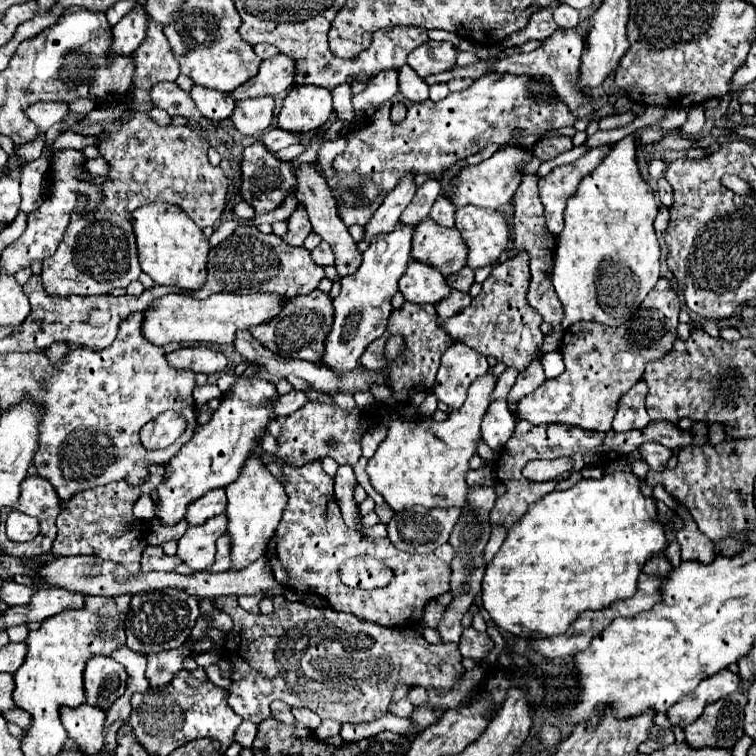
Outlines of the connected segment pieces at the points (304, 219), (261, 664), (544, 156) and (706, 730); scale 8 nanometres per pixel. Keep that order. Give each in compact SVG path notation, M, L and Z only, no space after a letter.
M297 209L297 211L291 215L291 219L287 221L287 225L289 225L289 231L287 231L287 235L285 235L283 239L291 246L302 246L305 238L312 231L308 215L299 214L299 209Z
M283 595L273 597L275 611L271 615L255 615L251 625L245 629L243 613L245 609L239 607L237 597L217 597L217 607L233 617L233 631L227 635L227 643L223 647L223 655L235 667L231 675L233 685L229 689L229 705L231 709L253 723L261 723L271 717L269 705L271 701L279 699L285 701L289 707L307 707L315 711L321 719L335 719L347 723L371 723L387 713L387 705L391 695L399 683L409 687L425 687L433 689L437 695L447 693L465 673L457 643L439 643L431 645L425 643L419 629L389 629L381 627L371 621L357 619L349 613L339 613L335 609L319 609L313 605L305 605L301 601L287 601Z
M551 137L537 141L537 147L533 147L533 155L541 161L551 161L569 149L573 149L571 137Z
M737 691L705 707L701 717L685 727L685 741L691 747L735 747L743 737L743 709L747 695Z

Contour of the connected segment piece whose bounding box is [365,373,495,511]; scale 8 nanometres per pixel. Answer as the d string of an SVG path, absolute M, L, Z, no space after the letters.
M489 373L475 379L463 407L449 413L441 423L433 419L423 419L419 423L397 419L389 425L385 441L379 443L365 471L373 489L385 497L393 511L403 511L415 505L439 509L465 505L465 475L469 471L469 459L477 453L481 443L481 419L489 407L489 393L493 387L495 379Z

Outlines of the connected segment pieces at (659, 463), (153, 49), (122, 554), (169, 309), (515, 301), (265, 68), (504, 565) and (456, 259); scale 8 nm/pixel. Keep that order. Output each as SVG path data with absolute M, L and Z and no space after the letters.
M643 443L639 447L641 457L647 461L647 465L655 471L663 471L667 467L667 461L671 459L673 451L667 447L661 447L659 443Z
M149 21L147 39L133 53L135 77L133 77L133 97L129 105L133 111L147 112L153 108L149 87L159 81L175 81L179 77L177 59L169 51L169 41L163 35L163 27Z
M149 465L149 477L137 485L129 487L123 479L119 483L109 483L103 487L79 491L73 499L65 501L57 517L57 537L53 541L53 557L71 557L71 555L93 555L99 559L109 559L123 565L127 571L141 571L141 551L147 547L147 527L143 519L133 515L133 505L139 495L151 495L163 479L163 465Z
M169 293L149 305L145 311L143 335L155 343L165 345L171 341L177 343L233 343L237 329L249 329L251 325L259 325L279 313L281 297L255 293L255 295L233 295L233 293L215 293L205 301L193 299L191 295Z
M517 253L515 257L497 265L491 275L483 281L483 291L471 301L465 311L441 321L439 325L449 333L453 341L461 341L467 347L483 353L485 357L493 357L507 367L515 367L517 371L525 371L529 363L541 353L543 333L541 333L541 315L529 307L527 291L529 291L529 255Z
M275 55L273 59L265 59L259 67L259 73L249 79L249 83L237 87L233 91L235 99L249 99L249 97L277 97L283 95L293 85L293 63L289 55Z
M615 471L615 473L605 473L601 479L581 479L579 483L575 483L571 489L565 491L553 491L549 495L545 495L543 499L539 499L537 503L533 503L527 513L525 519L521 519L519 523L515 523L511 527L511 531L505 537L505 543L501 545L501 549L497 551L497 555L493 557L493 561L487 565L485 569L485 577L483 577L483 607L489 611L491 619L505 631L531 639L531 637L551 637L551 635L561 635L567 631L569 623L583 611L591 609L591 611L601 611L605 607L609 607L615 601L633 597L637 593L637 577L641 575L641 567L653 557L665 551L667 547L667 539L665 539L665 527L661 521L657 521L657 501L653 497L645 497L641 493L641 485L643 479L637 477L635 473L627 473L627 471Z
M429 217L415 227L411 257L437 267L445 277L465 267L465 255L465 241L457 227L437 227Z

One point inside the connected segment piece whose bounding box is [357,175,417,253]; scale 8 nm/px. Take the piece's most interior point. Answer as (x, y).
(387, 215)

